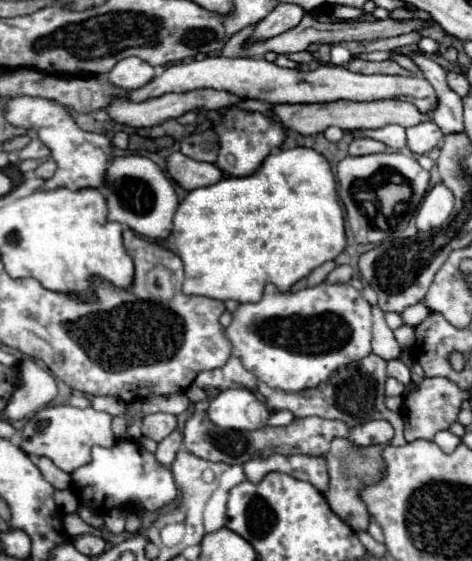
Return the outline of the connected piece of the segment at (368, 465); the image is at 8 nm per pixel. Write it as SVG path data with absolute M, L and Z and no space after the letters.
M335 439L331 443L331 449L327 453L327 467L329 467L329 491L325 493L325 499L331 507L331 511L343 519L349 527L367 529L369 525L369 513L367 505L361 499L363 487L377 483L383 477L383 465L381 465L381 451L369 449L369 447L355 447L349 439Z

